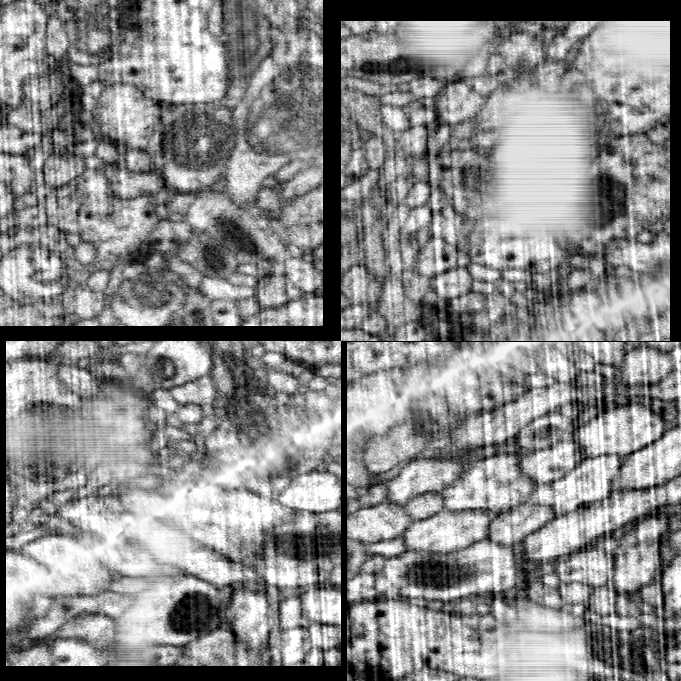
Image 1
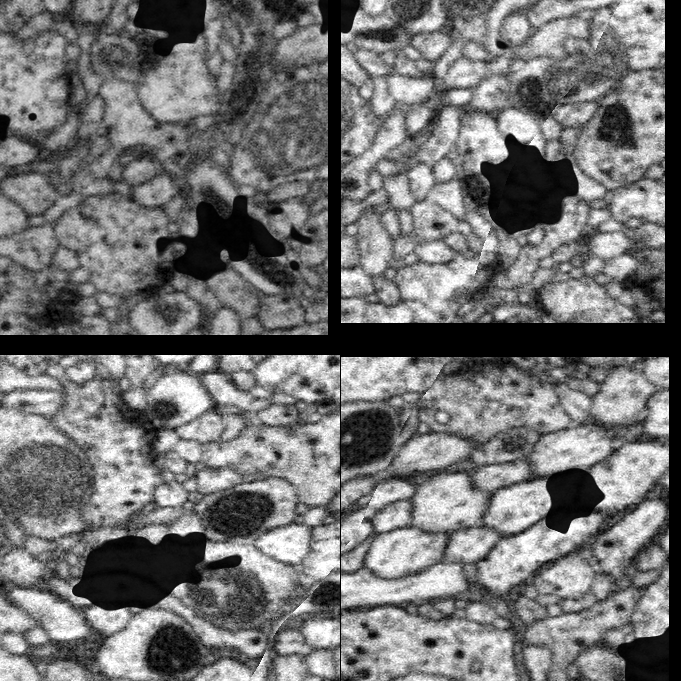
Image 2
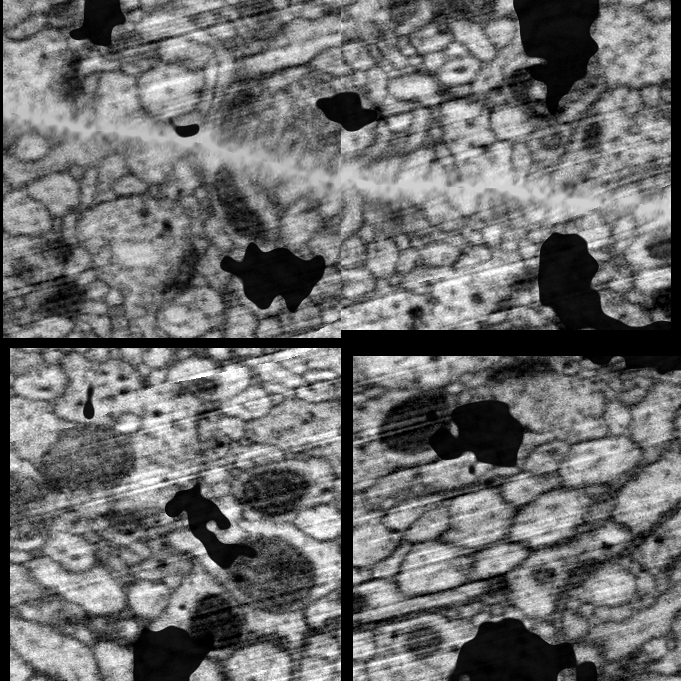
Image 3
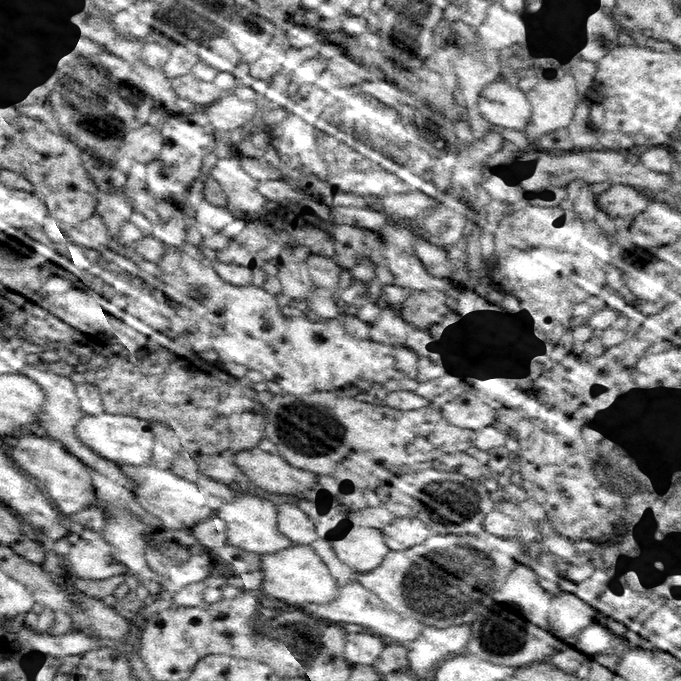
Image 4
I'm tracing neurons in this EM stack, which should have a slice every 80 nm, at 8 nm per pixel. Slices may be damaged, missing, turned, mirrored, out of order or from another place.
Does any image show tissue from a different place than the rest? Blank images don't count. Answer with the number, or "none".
none

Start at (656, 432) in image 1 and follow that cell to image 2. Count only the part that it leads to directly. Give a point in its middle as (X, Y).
(583, 446)

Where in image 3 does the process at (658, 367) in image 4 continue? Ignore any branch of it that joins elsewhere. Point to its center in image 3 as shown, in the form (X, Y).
(46, 384)

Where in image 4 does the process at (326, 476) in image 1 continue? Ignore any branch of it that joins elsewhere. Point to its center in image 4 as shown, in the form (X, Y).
(399, 534)

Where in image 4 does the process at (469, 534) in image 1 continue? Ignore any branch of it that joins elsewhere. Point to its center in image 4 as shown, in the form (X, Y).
(298, 576)

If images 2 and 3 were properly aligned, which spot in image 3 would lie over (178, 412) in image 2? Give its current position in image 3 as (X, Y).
(219, 389)

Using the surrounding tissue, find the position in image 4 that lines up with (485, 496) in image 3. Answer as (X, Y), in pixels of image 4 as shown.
(237, 497)

